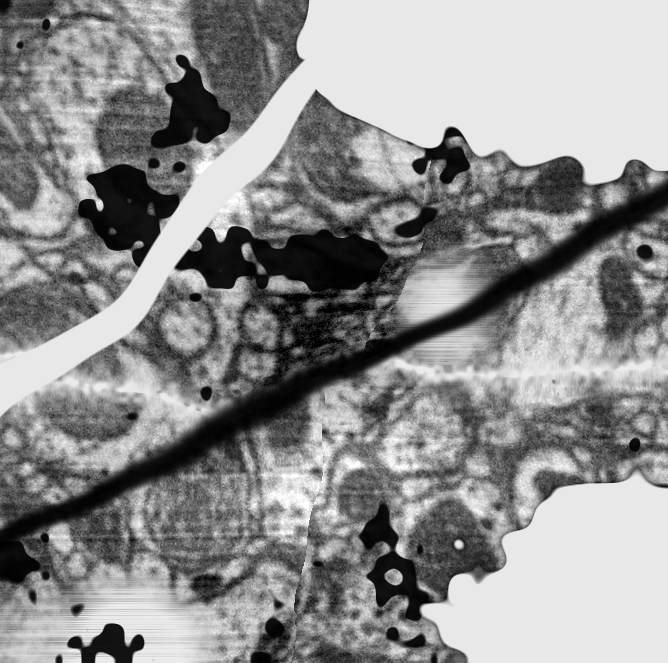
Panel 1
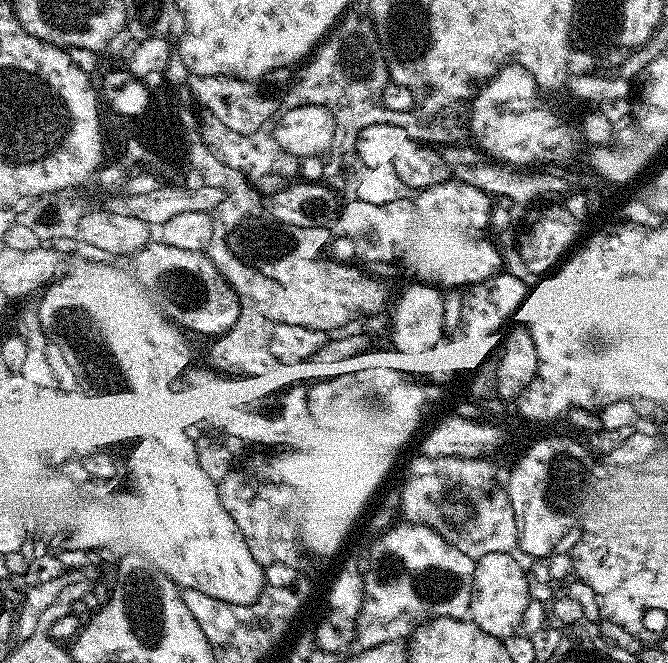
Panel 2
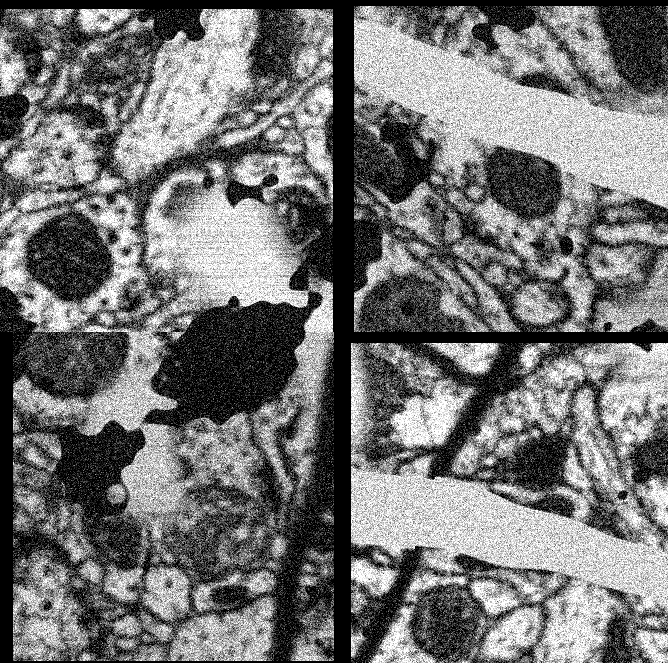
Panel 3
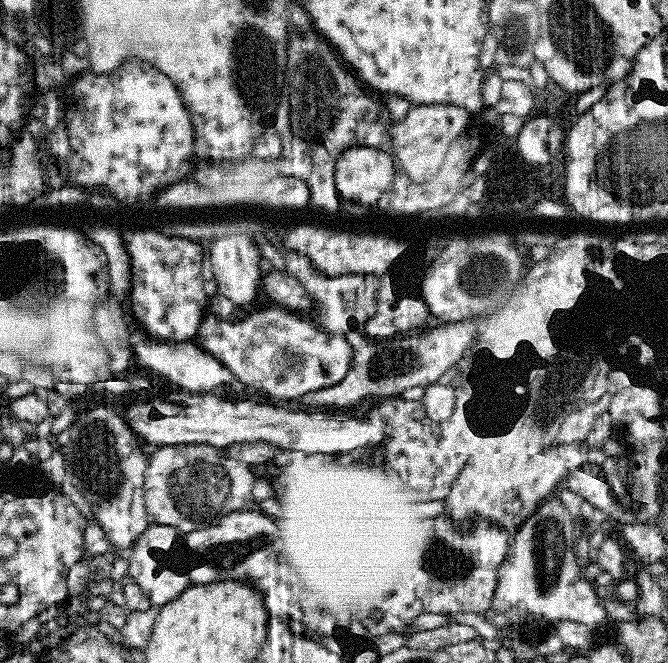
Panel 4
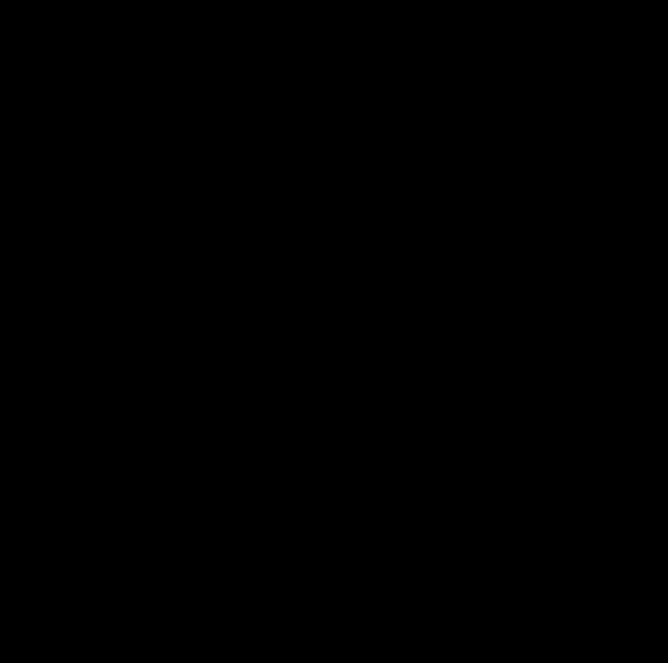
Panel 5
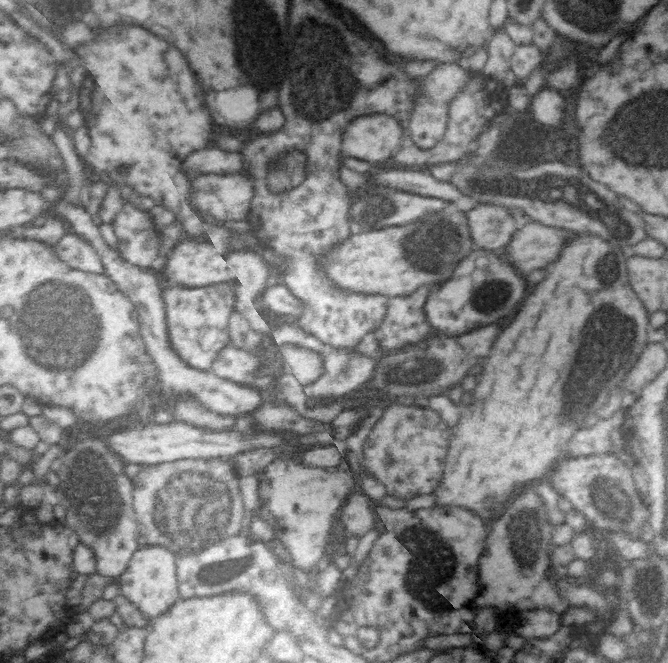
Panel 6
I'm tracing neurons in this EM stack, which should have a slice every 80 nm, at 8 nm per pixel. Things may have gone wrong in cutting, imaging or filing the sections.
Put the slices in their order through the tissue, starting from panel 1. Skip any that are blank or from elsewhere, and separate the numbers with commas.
1, 3, 6, 4, 2

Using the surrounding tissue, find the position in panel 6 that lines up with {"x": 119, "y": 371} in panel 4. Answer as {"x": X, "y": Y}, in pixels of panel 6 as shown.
{"x": 145, "y": 404}

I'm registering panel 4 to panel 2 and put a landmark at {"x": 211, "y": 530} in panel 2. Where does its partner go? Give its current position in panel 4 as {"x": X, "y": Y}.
{"x": 479, "y": 478}

